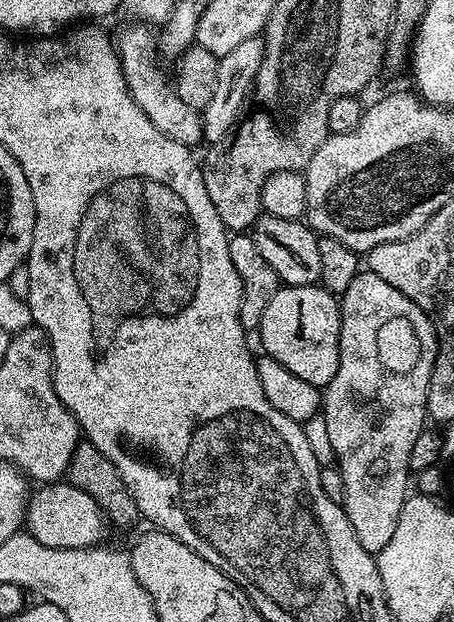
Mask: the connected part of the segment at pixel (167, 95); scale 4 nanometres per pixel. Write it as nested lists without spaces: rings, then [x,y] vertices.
[[[135,27],[139,28],[131,28],[128,32],[117,36],[119,61],[125,74],[127,91],[137,102],[137,106],[141,106],[141,110],[145,110],[145,118],[149,118],[149,122],[153,122],[153,126],[157,126],[157,130],[161,130],[161,134],[182,144],[195,146],[195,143],[203,140],[203,122],[200,113],[194,108],[185,106],[185,102],[181,102],[181,98],[177,98],[174,87],[168,81],[166,84],[159,77],[159,72],[155,69],[156,37],[152,33],[150,36],[146,32],[146,30],[148,31],[146,27]]]

